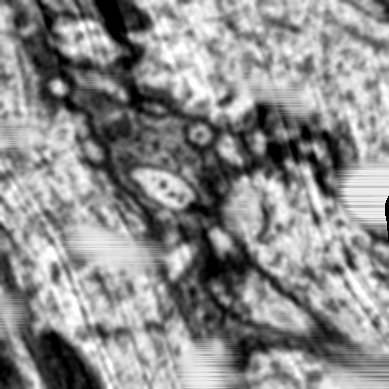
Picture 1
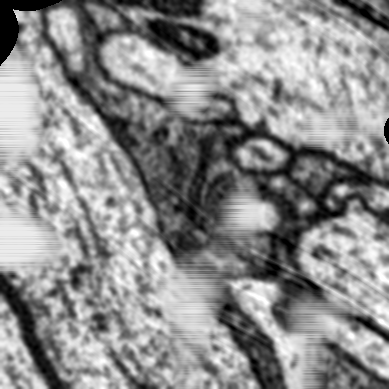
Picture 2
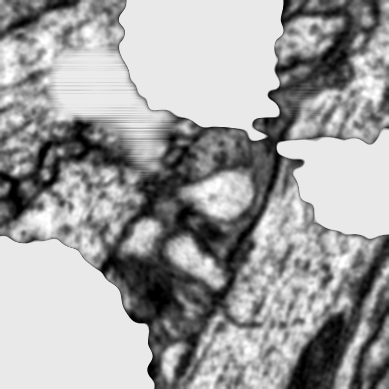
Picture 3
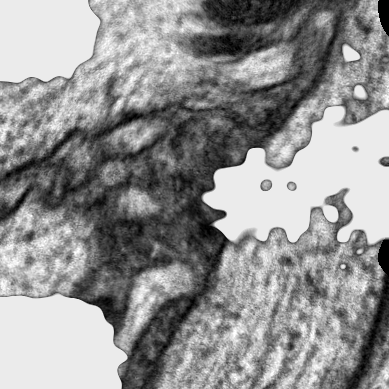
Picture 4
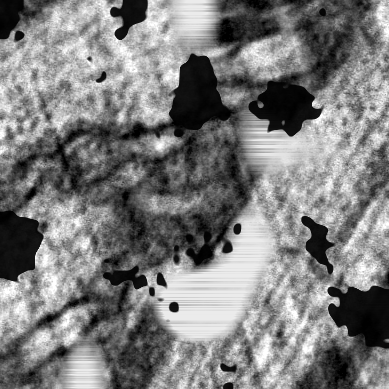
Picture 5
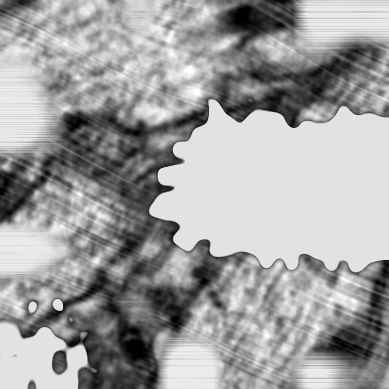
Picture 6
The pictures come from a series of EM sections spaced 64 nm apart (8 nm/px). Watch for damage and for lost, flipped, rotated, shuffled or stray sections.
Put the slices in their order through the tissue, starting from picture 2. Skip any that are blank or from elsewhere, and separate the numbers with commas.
2, 4, 5, 6, 3, 1

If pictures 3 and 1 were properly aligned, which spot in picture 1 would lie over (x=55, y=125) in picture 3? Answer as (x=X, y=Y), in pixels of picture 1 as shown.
(x=332, y=125)

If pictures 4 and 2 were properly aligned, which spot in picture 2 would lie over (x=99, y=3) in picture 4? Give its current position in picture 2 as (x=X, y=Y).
(x=294, y=6)

